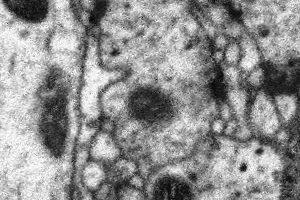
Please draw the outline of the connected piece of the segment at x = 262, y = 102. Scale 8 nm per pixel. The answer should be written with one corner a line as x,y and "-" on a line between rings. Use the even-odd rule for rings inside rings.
254,91
248,109
249,124
256,126
267,141
272,141
276,132
284,127
273,98
270,92

